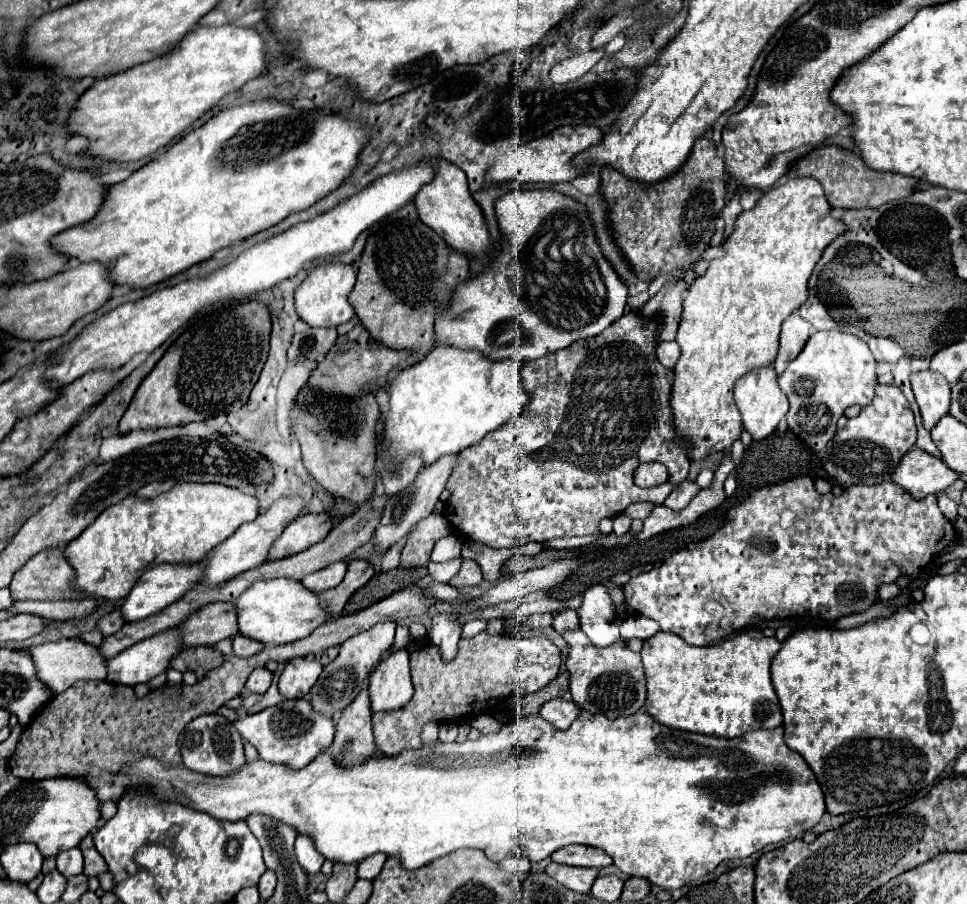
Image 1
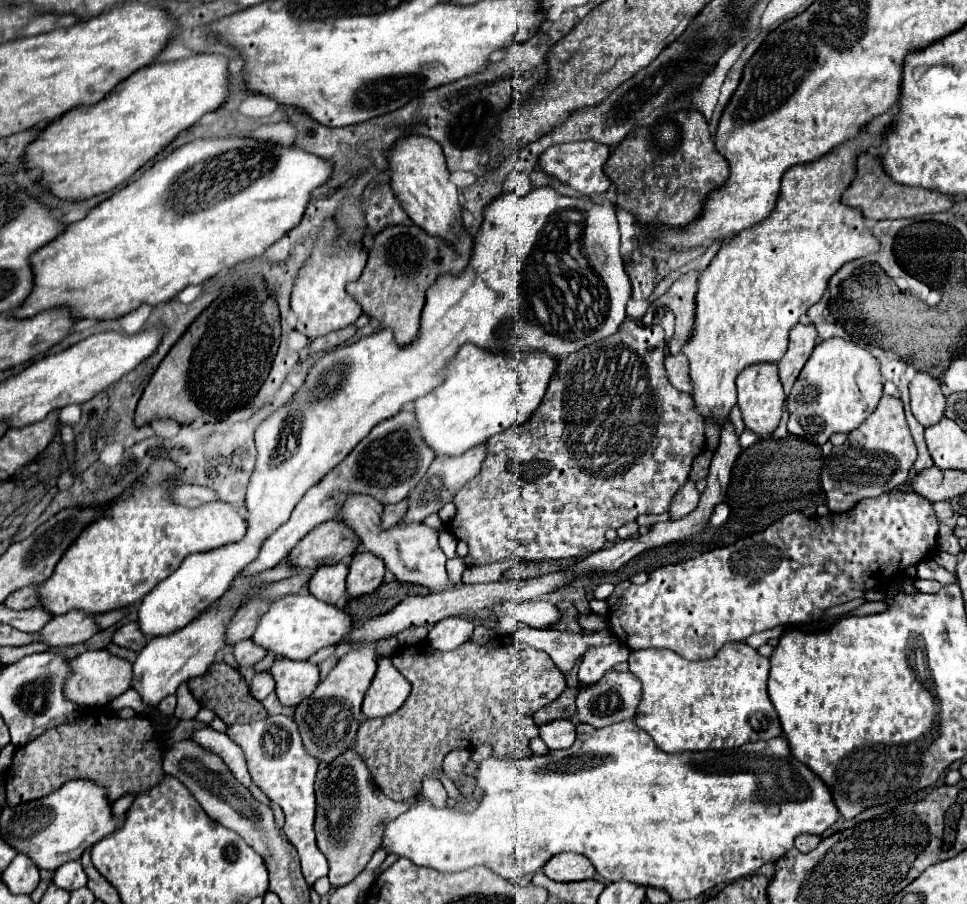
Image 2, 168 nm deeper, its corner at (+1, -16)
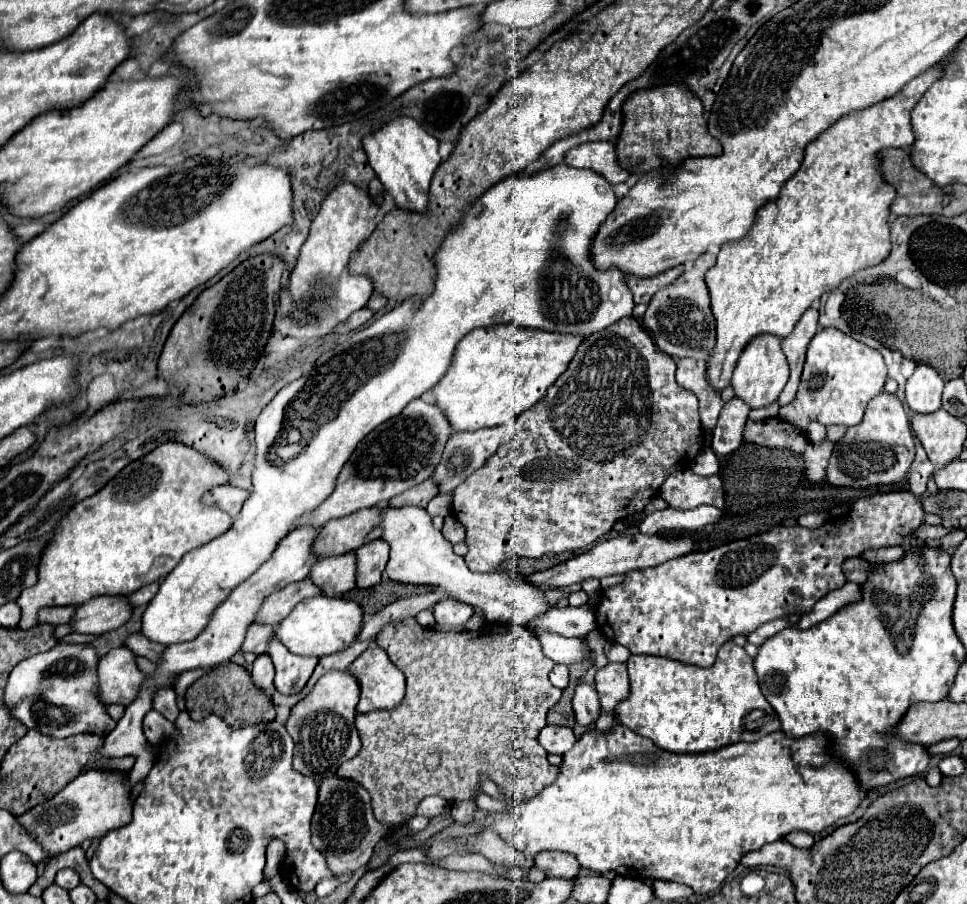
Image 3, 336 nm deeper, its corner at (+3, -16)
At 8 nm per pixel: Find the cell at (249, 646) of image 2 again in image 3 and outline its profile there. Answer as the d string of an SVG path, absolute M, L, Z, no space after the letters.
M251 624L247 628L241 652L253 652L253 654L263 654L265 646L269 644L269 640L273 638L273 628L271 626L263 626L263 624Z

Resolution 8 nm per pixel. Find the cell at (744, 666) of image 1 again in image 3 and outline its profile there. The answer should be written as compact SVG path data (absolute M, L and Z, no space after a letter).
M731 640L719 648L717 660L709 668L651 654L631 654L627 670L631 694L617 708L619 722L635 734L649 736L667 752L699 754L735 742L755 742L781 730L777 712L761 694L753 658Z

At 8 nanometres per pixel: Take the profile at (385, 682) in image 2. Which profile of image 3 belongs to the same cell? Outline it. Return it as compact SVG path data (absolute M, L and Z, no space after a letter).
M375 642L349 666L349 672L357 674L361 686L359 714L391 710L403 702L405 676Z

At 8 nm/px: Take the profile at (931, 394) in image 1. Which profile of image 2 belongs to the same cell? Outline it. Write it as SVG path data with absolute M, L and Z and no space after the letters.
M917 372L909 384L913 416L927 428L943 418L945 396L941 392L941 380L925 372Z

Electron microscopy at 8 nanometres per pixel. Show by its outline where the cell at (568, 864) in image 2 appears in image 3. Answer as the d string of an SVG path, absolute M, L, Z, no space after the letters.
M539 852L539 856L535 856L535 866L549 878L565 880L575 878L581 870L581 864L575 860L575 856L567 852Z

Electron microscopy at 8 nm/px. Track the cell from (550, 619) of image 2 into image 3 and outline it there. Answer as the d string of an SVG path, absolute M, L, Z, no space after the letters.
M585 604L581 608L549 608L543 616L537 616L527 628L535 634L543 632L555 632L559 636L585 636L595 628L595 610Z

